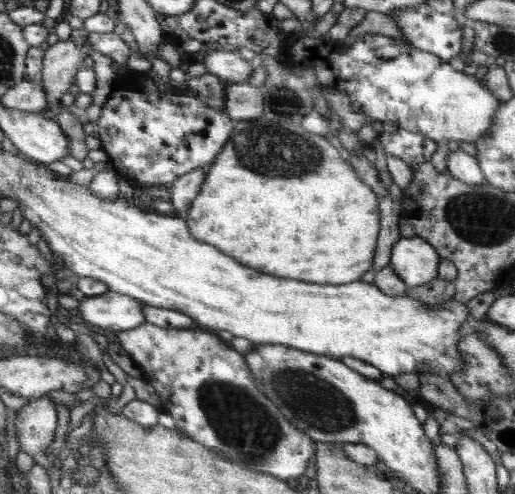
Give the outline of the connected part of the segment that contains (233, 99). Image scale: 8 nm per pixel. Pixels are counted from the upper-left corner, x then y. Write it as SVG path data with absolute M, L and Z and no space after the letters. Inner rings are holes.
M234 83L226 90L223 109L233 122L257 119L263 116L263 96L259 87L251 83Z

